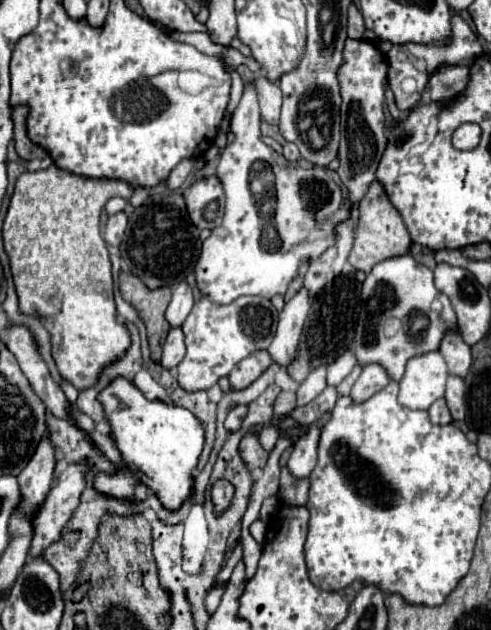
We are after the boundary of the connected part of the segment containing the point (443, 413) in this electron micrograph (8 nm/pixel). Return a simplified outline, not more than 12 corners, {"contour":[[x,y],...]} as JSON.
{"contour":[[437,399],[429,407],[433,425],[449,425],[451,415],[445,399]]}

